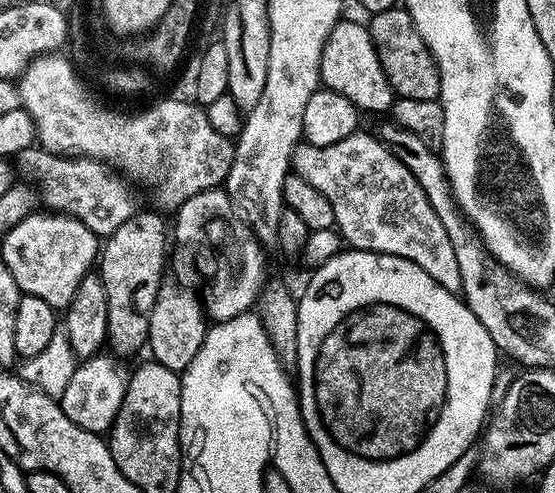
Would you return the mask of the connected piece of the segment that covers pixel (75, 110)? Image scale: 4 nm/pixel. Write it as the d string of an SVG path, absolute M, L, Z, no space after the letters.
M56 52L34 58L17 82L19 101L22 109L35 122L37 142L42 149L65 158L92 158L106 162L108 166L126 175L132 183L144 182L147 186L155 186L154 205L164 206L159 208L167 212L174 211L185 200L201 192L222 187L226 183L227 173L235 159L235 142L221 136L221 132L209 124L204 107L191 100L182 102L179 98L155 102L132 114L127 110L118 110L115 106L106 106L101 99L95 98L93 91L87 90L86 84L75 75L74 68L63 56Z

